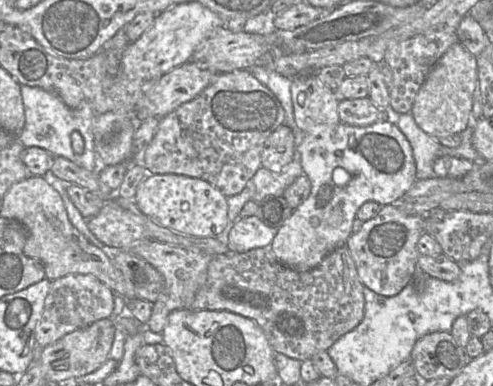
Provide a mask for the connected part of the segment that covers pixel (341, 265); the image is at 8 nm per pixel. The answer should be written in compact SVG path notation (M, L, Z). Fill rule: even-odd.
M346 245L330 252L317 267L308 271L297 270L281 263L271 251L271 248L257 248L245 253L228 252L214 256L208 265L206 282L196 293L190 309L225 310L247 317L264 331L275 353L281 353L289 358L304 362L310 360L314 354L320 351L327 351L339 338L352 331L361 323L365 311L364 285L358 276L355 262Z

